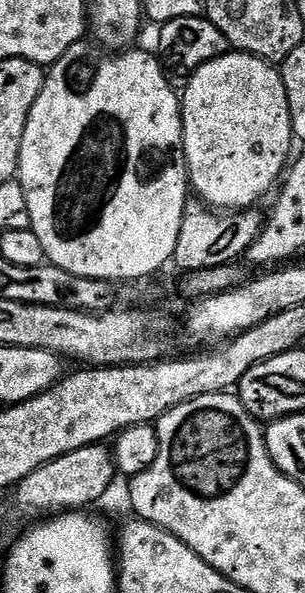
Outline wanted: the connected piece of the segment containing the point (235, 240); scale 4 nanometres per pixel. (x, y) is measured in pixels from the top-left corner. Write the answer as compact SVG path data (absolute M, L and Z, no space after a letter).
M187 201L180 236L176 240L173 265L178 265L179 271L189 272L237 263L262 231L264 218L258 212L254 208L241 212L219 212L201 201Z

